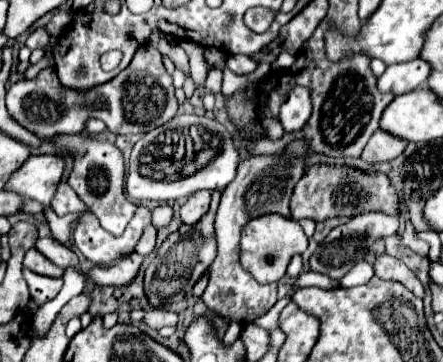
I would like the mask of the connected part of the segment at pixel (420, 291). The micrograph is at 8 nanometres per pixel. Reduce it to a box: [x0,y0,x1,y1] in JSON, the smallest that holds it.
[375,255,425,299]

